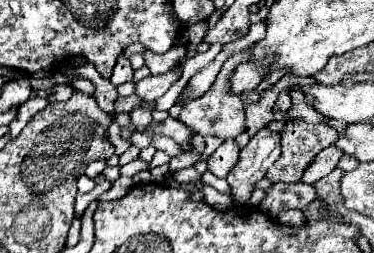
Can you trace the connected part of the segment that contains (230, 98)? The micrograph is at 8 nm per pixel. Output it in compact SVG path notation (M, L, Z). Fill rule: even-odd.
M247 49L241 51L241 53L235 53L231 55L225 65L221 67L221 73L217 75L215 83L211 85L211 89L199 97L199 99L193 99L189 103L183 105L181 113L179 113L179 121L185 123L189 129L197 131L199 135L207 137L207 135L215 135L215 137L221 137L221 139L229 139L229 137L237 137L243 129L245 129L245 105L243 105L243 99L237 95L231 95L229 93L229 77L233 75L235 67L241 63L241 61L247 61Z

